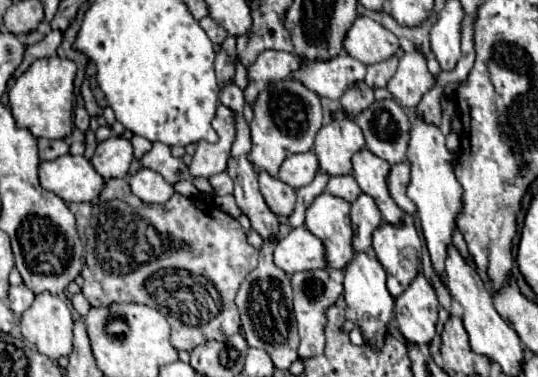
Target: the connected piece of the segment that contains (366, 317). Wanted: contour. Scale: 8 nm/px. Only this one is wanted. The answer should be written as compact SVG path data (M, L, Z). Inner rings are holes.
M373 250L355 252L353 260L345 268L343 286L345 286L345 292L343 292L345 302L357 314L357 326L363 330L365 342L371 344L373 348L381 348L387 334L387 324L393 316L393 296L385 286L385 270Z

